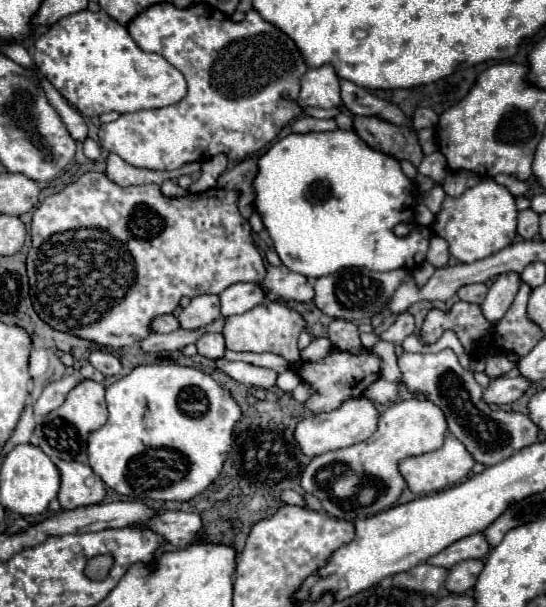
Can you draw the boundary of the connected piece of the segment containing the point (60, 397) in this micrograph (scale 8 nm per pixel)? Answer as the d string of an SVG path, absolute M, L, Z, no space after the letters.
M70 374L70 376L64 376L62 380L58 382L52 382L46 386L46 390L42 392L42 396L38 398L38 402L34 404L34 412L36 414L48 414L52 410L56 410L68 396L68 392L80 384L80 378L76 374Z

